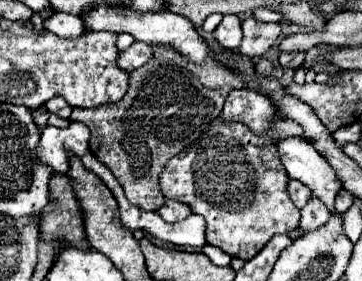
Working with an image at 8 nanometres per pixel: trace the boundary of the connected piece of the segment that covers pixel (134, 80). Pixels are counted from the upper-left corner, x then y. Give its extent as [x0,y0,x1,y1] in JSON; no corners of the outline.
[69,46,245,210]

